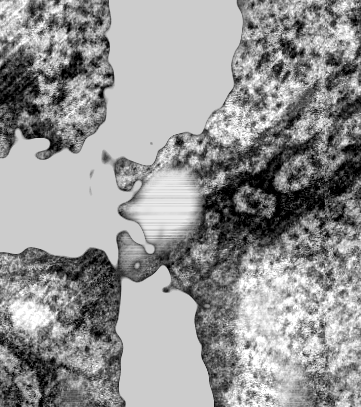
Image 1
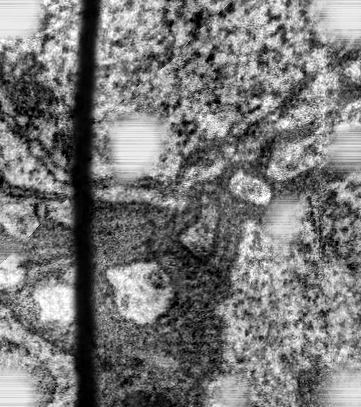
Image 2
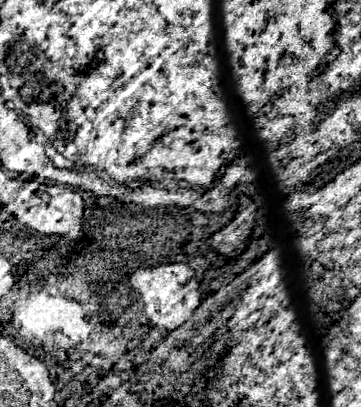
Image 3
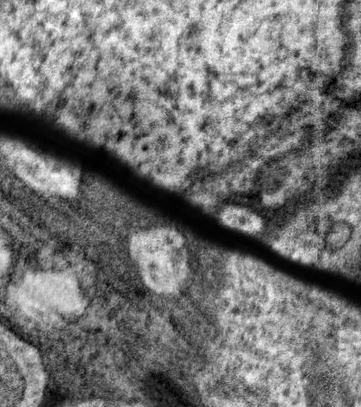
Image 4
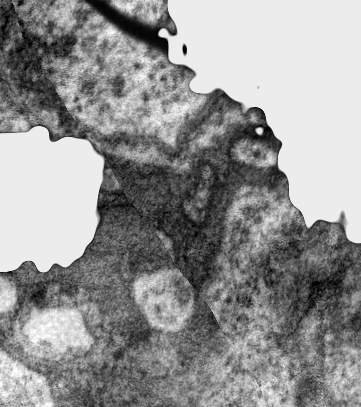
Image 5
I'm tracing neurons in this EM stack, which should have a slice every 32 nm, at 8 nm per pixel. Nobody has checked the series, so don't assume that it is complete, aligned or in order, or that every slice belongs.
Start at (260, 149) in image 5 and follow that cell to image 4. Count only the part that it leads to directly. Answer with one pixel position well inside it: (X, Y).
(236, 217)

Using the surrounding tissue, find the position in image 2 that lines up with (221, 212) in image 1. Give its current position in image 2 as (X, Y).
(219, 202)

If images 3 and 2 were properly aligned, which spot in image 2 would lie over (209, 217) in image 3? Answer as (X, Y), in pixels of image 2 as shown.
(171, 212)

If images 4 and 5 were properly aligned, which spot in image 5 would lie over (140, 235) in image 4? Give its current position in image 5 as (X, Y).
(146, 279)

